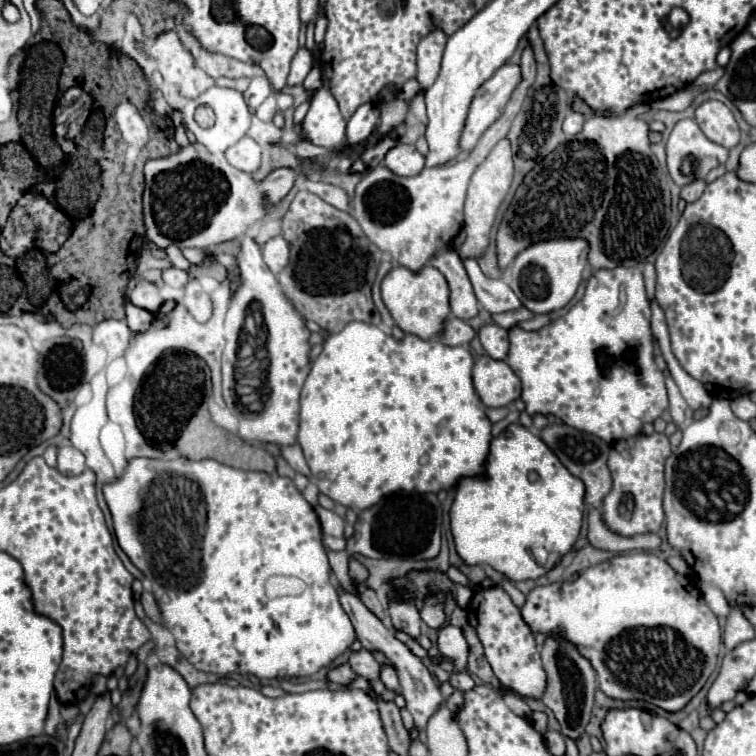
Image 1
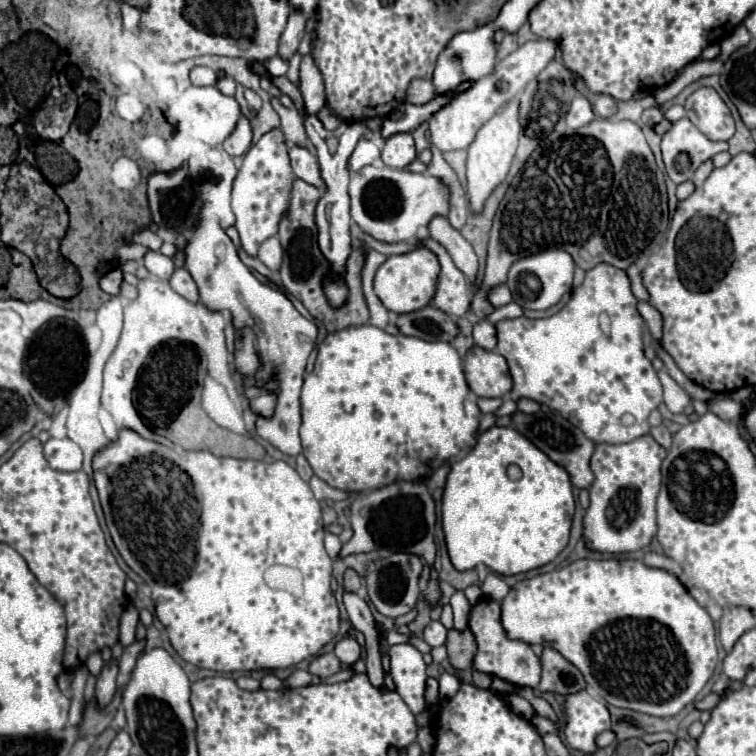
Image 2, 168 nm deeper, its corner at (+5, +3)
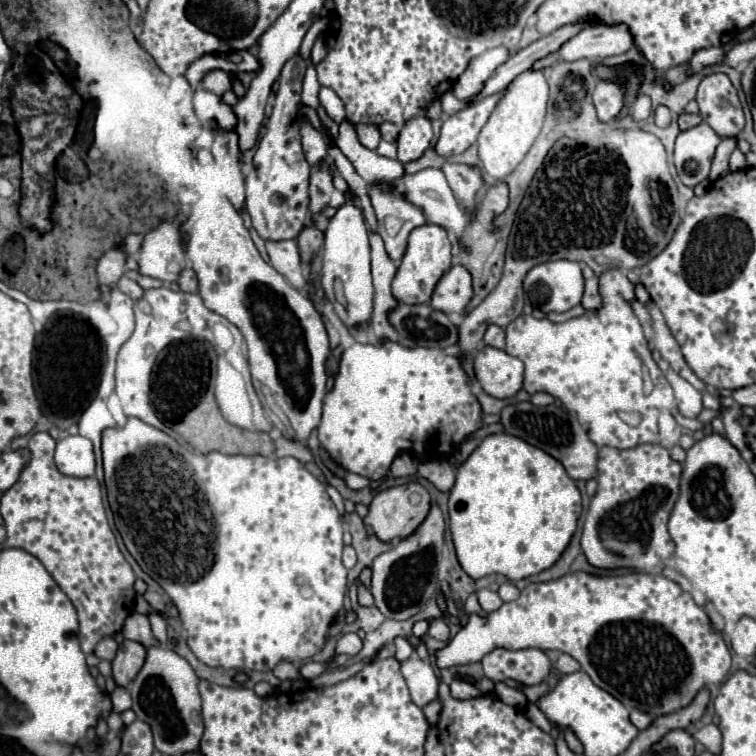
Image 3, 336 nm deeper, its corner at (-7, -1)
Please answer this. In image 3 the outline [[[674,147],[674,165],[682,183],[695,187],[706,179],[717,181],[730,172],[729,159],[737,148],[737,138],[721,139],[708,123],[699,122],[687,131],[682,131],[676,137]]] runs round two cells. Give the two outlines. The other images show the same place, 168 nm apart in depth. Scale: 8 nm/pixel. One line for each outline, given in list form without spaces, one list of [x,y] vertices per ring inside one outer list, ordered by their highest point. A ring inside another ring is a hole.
[[[704,122],[679,133],[675,140],[674,165],[684,185],[694,188],[709,178],[720,141],[714,129]]]
[[[737,138],[721,139],[718,148],[714,154],[713,161],[711,163],[711,170],[709,173],[709,181],[717,181],[720,177],[724,177],[730,172],[729,159],[731,153],[737,148]]]

